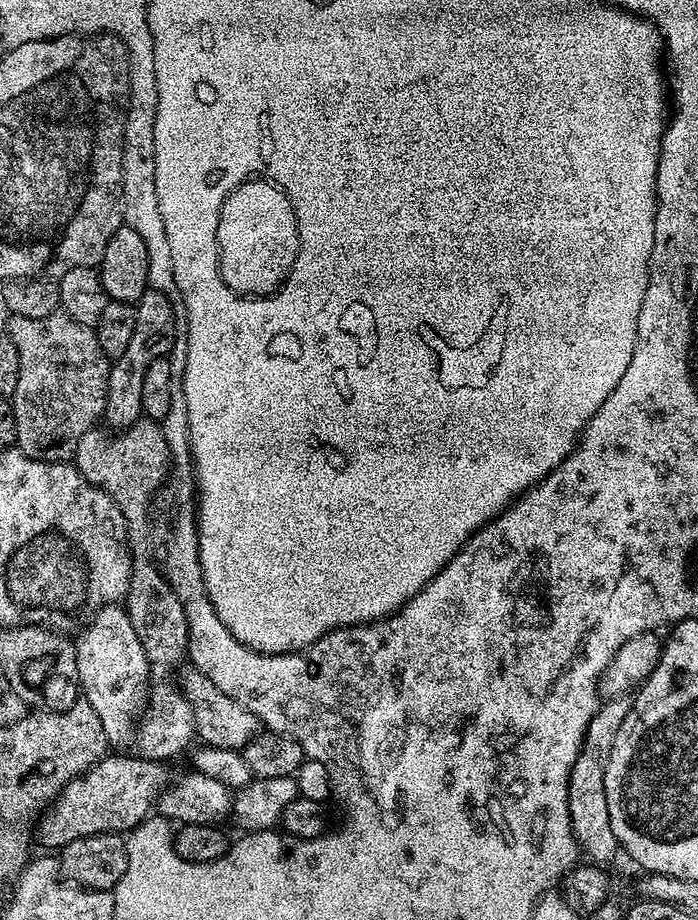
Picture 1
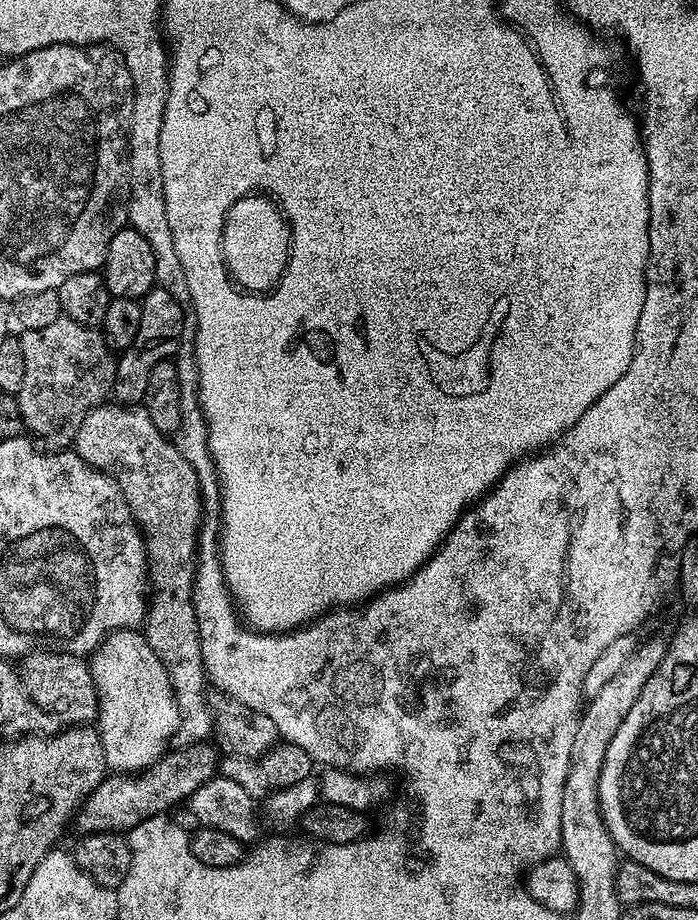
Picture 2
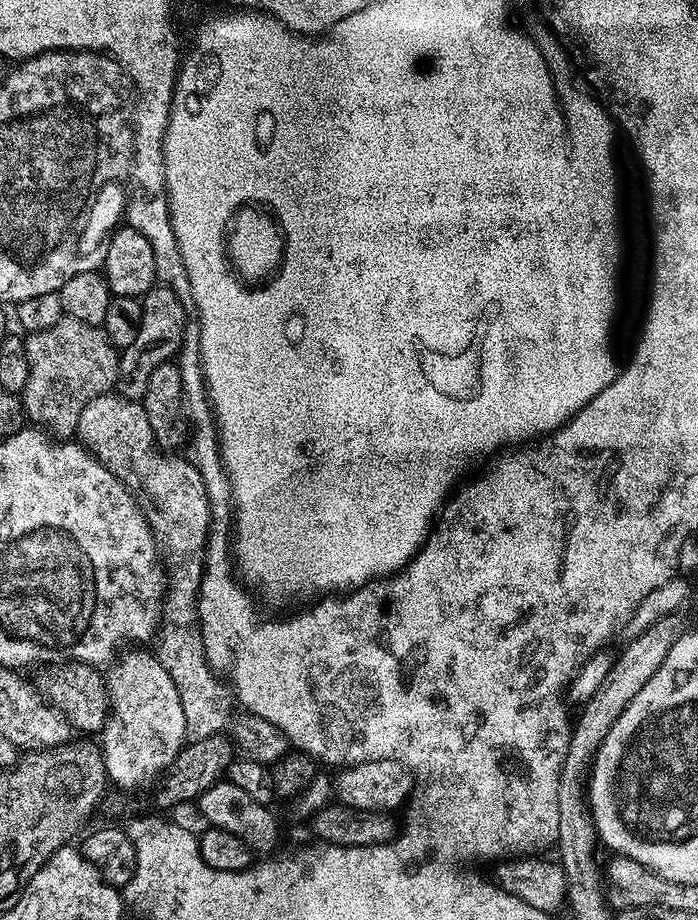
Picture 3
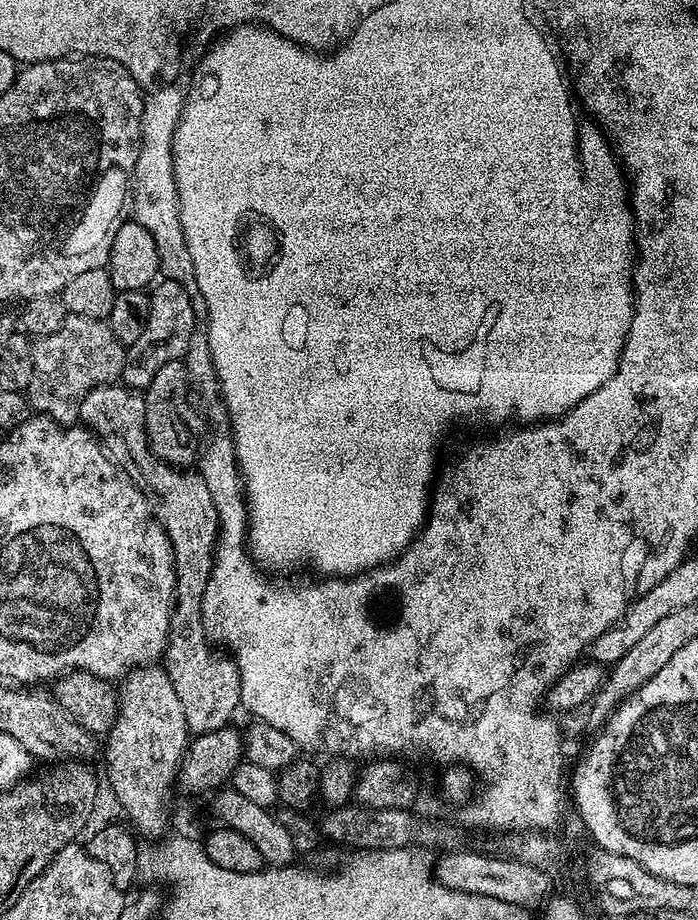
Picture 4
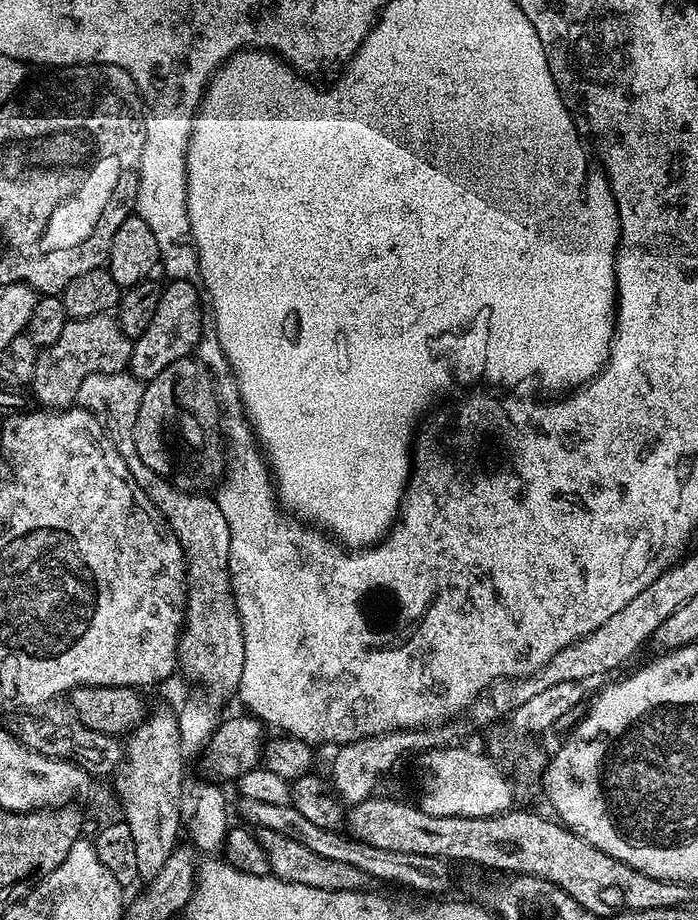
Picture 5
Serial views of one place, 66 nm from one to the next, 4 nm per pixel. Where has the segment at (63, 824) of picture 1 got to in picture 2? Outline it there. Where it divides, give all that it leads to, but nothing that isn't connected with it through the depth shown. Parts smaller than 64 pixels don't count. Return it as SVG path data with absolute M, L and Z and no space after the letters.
M201 742L198 744L186 744L169 750L160 759L155 760L150 767L139 774L112 774L109 775L90 795L84 797L80 811L76 813L74 828L80 834L91 834L97 832L127 833L129 828L138 826L146 818L159 816L167 813L168 808L175 804L183 805L194 790L198 790L207 780L212 779L218 772L218 749L215 743Z

